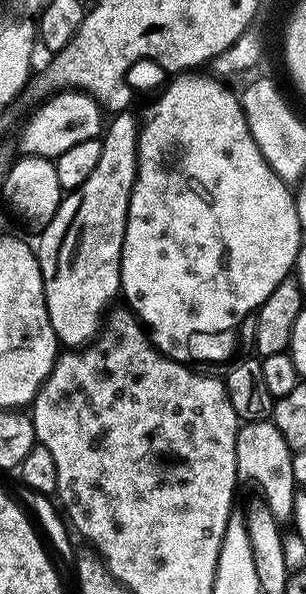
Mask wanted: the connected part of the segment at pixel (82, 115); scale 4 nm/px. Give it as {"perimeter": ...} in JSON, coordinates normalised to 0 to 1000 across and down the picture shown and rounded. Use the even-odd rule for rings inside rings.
{"perimeter":[[[212,153],[183,157],[127,175],[101,189],[108,192],[78,207],[78,215],[65,221],[65,229],[52,234],[52,247],[65,253],[69,263],[118,263],[124,266],[150,266],[183,269],[193,261],[216,258],[216,251],[229,251],[229,244],[255,244],[255,237],[294,237],[317,232],[333,221],[333,207],[327,214],[327,180],[330,175],[304,167],[297,160],[255,153]]]}

